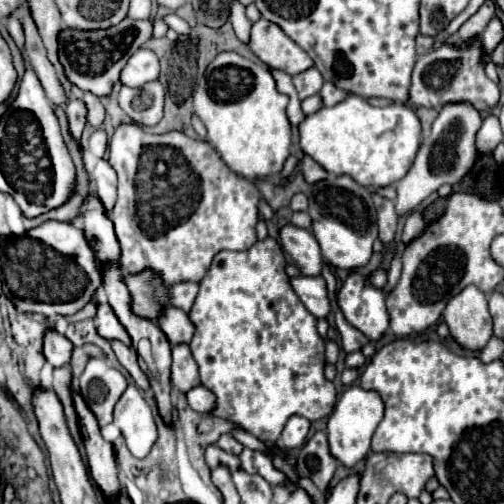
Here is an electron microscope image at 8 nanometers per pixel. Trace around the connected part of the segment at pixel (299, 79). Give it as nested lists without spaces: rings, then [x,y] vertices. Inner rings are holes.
[[[311,67],[311,69],[307,69],[307,71],[299,73],[299,75],[293,75],[293,85],[295,85],[297,93],[299,93],[299,99],[303,101],[303,99],[307,99],[307,97],[321,91],[323,77],[315,67]]]

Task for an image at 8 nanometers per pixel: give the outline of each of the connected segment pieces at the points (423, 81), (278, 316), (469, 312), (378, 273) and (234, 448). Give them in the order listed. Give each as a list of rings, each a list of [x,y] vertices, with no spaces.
[[[479,37],[469,39],[463,45],[443,43],[441,47],[421,55],[413,69],[411,97],[413,107],[433,107],[441,109],[447,103],[471,103],[477,111],[489,113],[499,103],[499,87],[485,75],[485,65],[489,63],[489,53],[481,49]]]
[[[267,237],[257,241],[249,251],[219,251],[201,281],[195,305],[189,313],[195,325],[195,335],[189,343],[199,365],[201,385],[215,393],[215,409],[211,415],[239,425],[265,443],[275,443],[291,415],[301,415],[309,421],[331,415],[337,391],[325,379],[325,341],[317,333],[317,317],[301,305],[285,273],[285,255],[281,245]]]
[[[475,285],[465,287],[449,301],[443,311],[443,321],[447,323],[451,337],[465,351],[481,351],[489,337],[493,337],[487,295],[481,293]]]
[[[375,269],[375,271],[369,275],[367,283],[373,285],[373,287],[377,287],[377,289],[383,289],[385,283],[387,283],[387,271],[385,271],[385,269]]]
[[[221,435],[219,441],[217,441],[217,445],[219,445],[223,451],[233,453],[233,455],[239,455],[241,449],[243,449],[243,445],[241,445],[233,435]]]

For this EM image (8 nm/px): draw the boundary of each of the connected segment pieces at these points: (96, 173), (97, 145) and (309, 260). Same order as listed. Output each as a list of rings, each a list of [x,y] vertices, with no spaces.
[[[99,159],[91,175],[97,183],[99,199],[103,201],[105,209],[111,211],[115,205],[115,197],[117,197],[117,173],[115,173],[115,169],[109,165],[109,161]]]
[[[97,129],[89,139],[89,151],[97,157],[103,157],[105,149],[107,149],[107,135],[105,135],[105,131]]]
[[[285,225],[279,231],[279,243],[293,257],[303,275],[321,275],[321,251],[311,231]]]

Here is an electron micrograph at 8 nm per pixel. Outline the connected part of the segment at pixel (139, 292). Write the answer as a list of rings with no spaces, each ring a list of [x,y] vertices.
[[[143,271],[143,273],[149,273],[149,283],[141,275],[129,277],[127,281],[131,299],[133,299],[133,313],[139,317],[149,317],[151,321],[157,321],[161,307],[169,301],[169,289],[161,283],[159,275],[151,271]]]

